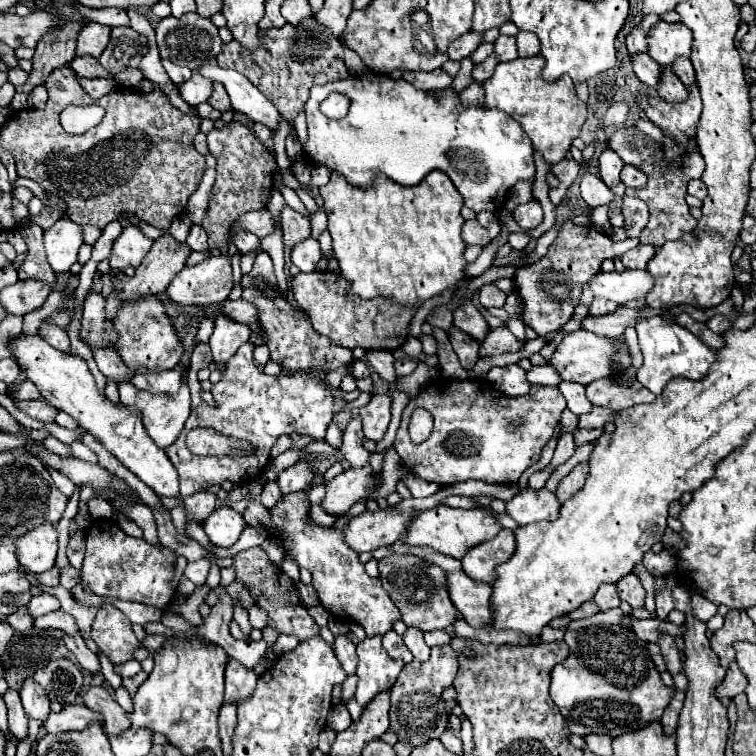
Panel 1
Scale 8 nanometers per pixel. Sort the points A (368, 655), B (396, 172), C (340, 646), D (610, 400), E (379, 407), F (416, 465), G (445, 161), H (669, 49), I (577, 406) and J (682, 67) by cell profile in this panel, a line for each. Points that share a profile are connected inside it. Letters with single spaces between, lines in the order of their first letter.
A
B G
C
D
E
F
H
I
J

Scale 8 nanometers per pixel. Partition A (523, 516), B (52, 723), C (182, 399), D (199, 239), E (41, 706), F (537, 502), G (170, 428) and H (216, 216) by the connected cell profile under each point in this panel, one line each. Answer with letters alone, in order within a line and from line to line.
A F
B
C G
D
E
H

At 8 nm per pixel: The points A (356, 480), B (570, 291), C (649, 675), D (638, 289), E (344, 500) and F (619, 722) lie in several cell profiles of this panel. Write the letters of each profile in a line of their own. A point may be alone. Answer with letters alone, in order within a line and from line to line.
A E
B
C F
D

